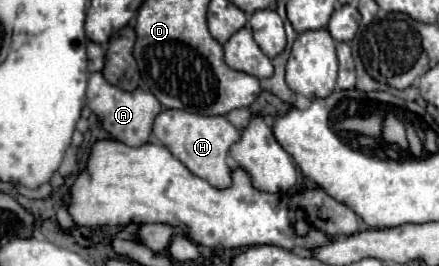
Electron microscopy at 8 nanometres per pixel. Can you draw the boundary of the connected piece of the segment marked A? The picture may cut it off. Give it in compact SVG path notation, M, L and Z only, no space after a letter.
M93 72L89 76L89 86L87 86L87 106L99 116L103 122L103 128L119 142L127 146L141 146L149 140L151 126L155 116L161 112L161 104L151 92L143 92L137 88L135 92L125 92L119 90L117 86L109 84L101 72Z

